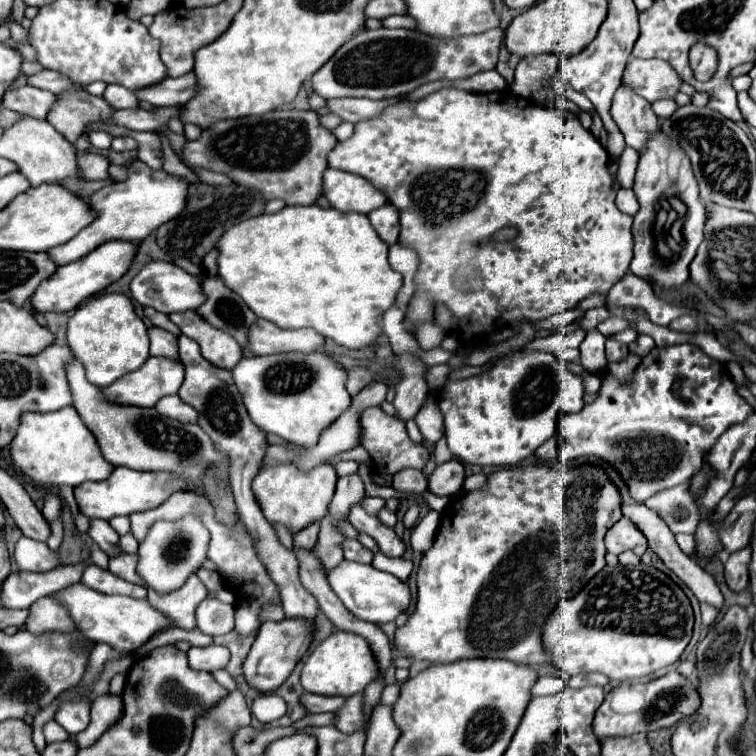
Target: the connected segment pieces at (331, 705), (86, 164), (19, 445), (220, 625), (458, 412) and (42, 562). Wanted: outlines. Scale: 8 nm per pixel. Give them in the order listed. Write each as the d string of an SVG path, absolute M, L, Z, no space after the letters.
M314 693L302 695L302 705L308 709L308 713L324 713L324 711L338 711L346 703L346 697L322 697Z
M82 153L78 155L78 165L80 169L84 171L84 177L88 181L94 181L94 179L102 179L102 181L110 181L110 173L108 173L108 167L110 167L110 161L100 155L100 153Z
M64 407L52 413L24 413L18 433L10 443L10 451L16 467L42 487L76 487L84 481L104 481L114 471L114 467L104 459L92 431L88 431L74 407Z
M206 597L196 609L196 623L206 635L224 635L234 629L234 609L214 597Z
M516 351L480 375L446 381L438 405L456 459L472 465L518 465L554 435L560 411L584 407L584 377L568 373L554 353Z
M22 537L16 543L14 559L20 571L50 571L58 567L58 555L48 549L46 543L32 541L28 537Z

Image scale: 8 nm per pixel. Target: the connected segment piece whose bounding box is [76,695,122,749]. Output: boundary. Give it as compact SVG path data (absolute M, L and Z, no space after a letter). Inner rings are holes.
M100 695L92 701L90 725L82 733L76 735L76 743L80 749L90 747L114 721L122 715L122 699L116 695Z

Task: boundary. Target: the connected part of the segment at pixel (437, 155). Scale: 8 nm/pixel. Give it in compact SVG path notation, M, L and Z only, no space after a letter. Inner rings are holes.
M440 89L436 93L426 95L420 101L402 101L396 107L388 107L380 117L360 121L354 125L354 135L346 141L338 141L336 147L328 155L328 165L334 169L342 169L348 173L356 173L366 177L372 185L382 189L388 195L388 201L400 211L400 241L420 255L420 269L416 273L416 293L410 299L406 311L406 327L414 331L416 323L432 321L434 307L444 303L458 317L458 333L464 341L474 341L486 333L490 333L496 325L504 323L522 323L522 321L540 321L552 317L556 313L574 309L578 301L588 297L590 293L608 293L610 287L628 271L628 263L632 259L632 217L618 211L614 205L616 193L610 189L612 177L608 173L608 153L596 141L596 137L584 129L578 117L570 111L562 111L556 107L538 107L528 99L516 97L510 91L500 93L468 93L460 89ZM504 227L518 229L518 235L512 241L494 241L492 235Z

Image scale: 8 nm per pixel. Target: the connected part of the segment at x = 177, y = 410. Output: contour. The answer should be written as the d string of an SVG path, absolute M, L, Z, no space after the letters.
M168 395L168 397L162 397L158 403L156 403L156 411L164 417L170 417L170 419L176 419L180 423L196 423L198 419L198 413L194 411L194 407L186 405L178 395Z

